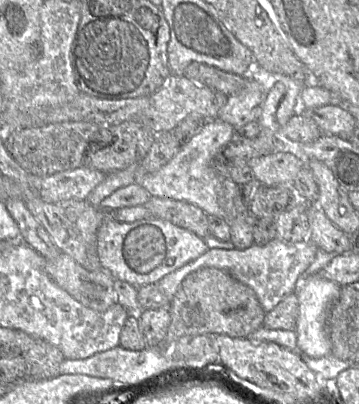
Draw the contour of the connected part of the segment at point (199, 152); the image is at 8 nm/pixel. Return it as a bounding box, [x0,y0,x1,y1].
[136,119,236,226]

